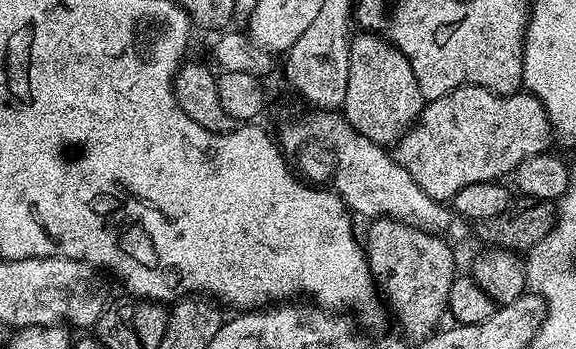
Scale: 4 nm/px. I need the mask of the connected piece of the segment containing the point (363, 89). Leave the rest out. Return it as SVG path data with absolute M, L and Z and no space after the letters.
M359 32L350 42L348 91L341 112L348 123L368 140L383 147L393 146L422 114L424 98L416 83L412 63L392 42L376 33Z

